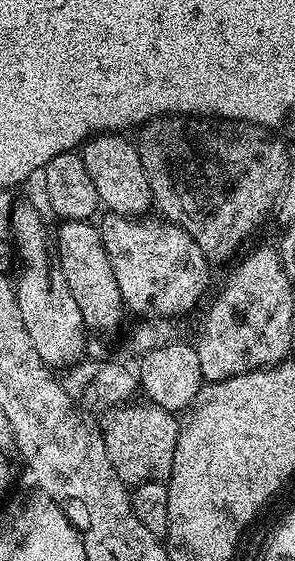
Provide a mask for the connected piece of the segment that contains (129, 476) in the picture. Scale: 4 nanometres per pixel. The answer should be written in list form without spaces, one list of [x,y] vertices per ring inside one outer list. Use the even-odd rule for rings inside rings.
[[[151,404],[136,405],[114,406],[104,411],[99,423],[100,431],[104,433],[106,452],[114,464],[114,472],[118,472],[125,486],[135,488],[143,482],[167,483],[172,475],[180,422],[173,411]]]

